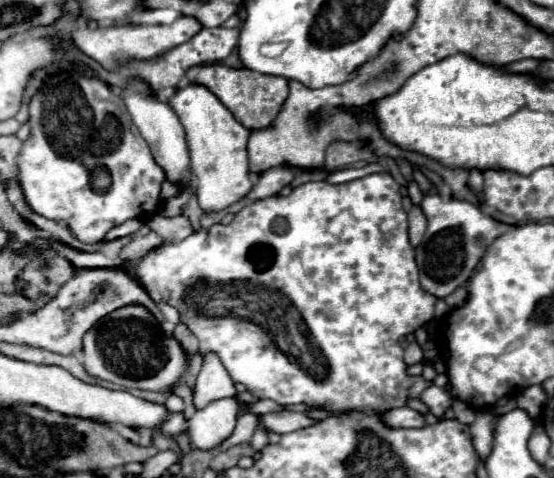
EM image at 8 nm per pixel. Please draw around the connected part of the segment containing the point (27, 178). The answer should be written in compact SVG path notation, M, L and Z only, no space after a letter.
M72 63L70 69L42 81L42 87L30 99L28 111L30 137L22 143L18 171L26 203L34 213L66 223L72 235L82 243L98 243L112 227L138 217L148 221L160 211L160 187L166 179L164 169L154 161L142 135L138 135L122 99L110 85L94 77L84 63Z

